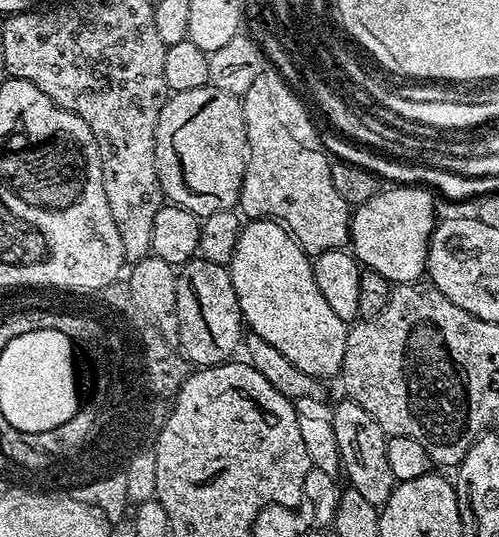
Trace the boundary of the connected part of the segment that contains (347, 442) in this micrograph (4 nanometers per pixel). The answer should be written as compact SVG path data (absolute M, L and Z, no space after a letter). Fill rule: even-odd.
M351 400L343 401L331 407L343 477L348 477L347 485L351 489L357 490L364 499L370 500L370 504L382 508L386 500L390 500L397 483L394 472L390 472L390 463L386 456L389 435L385 434L378 420L374 420L374 416L366 412L366 408Z

